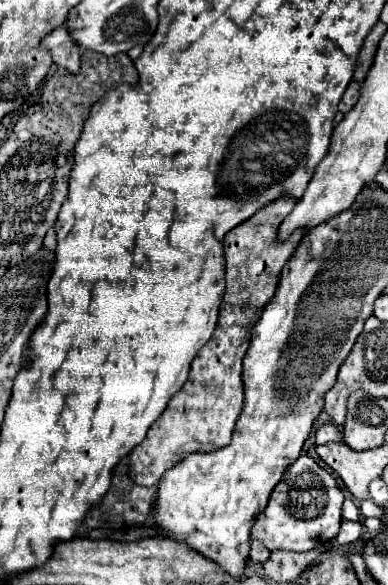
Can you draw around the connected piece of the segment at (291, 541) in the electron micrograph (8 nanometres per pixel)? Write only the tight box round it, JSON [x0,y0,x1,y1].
[250,454,344,552]

